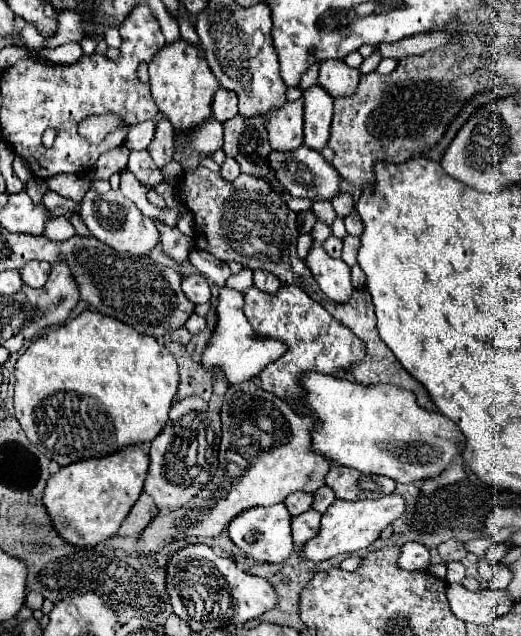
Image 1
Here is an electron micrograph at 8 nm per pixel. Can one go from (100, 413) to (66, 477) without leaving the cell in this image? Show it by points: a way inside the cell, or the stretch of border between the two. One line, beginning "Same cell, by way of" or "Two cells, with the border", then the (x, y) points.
Two cells, with the border (60, 467), (70, 466), (75, 462), (92, 460), (93, 458), (104, 458), (133, 446), (145, 447)

